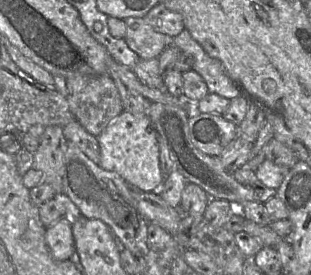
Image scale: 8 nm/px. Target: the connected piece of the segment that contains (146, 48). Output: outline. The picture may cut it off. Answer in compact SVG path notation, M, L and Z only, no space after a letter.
M128 17L125 42L140 59L158 58L170 42L170 38L157 32L144 18Z

